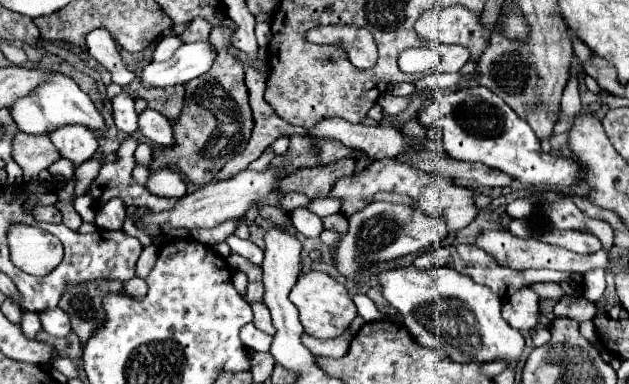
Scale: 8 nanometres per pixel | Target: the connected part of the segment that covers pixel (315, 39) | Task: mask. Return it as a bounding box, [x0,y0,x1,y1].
[306,24,378,70]

